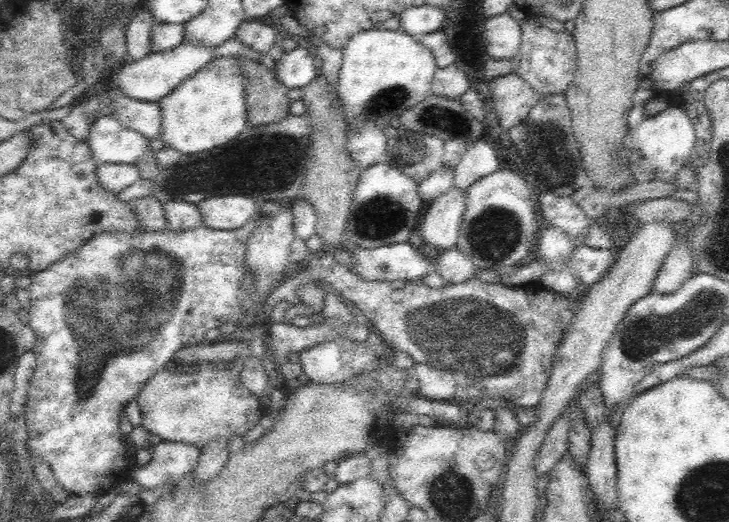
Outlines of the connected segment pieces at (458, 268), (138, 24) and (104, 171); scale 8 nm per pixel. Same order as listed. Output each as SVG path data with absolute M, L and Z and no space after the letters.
M454 248L444 250L435 262L434 271L440 275L445 283L459 284L474 277L478 269L458 250Z
M137 7L125 32L126 48L134 61L140 60L151 53L150 35L152 25L155 23L156 20L149 10L142 10Z
M107 162L97 163L96 176L104 190L116 195L141 178L136 165L108 164Z

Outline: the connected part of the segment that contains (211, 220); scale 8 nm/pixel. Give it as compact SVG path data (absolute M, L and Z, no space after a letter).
M240 194L214 195L197 205L203 224L214 230L237 229L259 215L259 205Z

